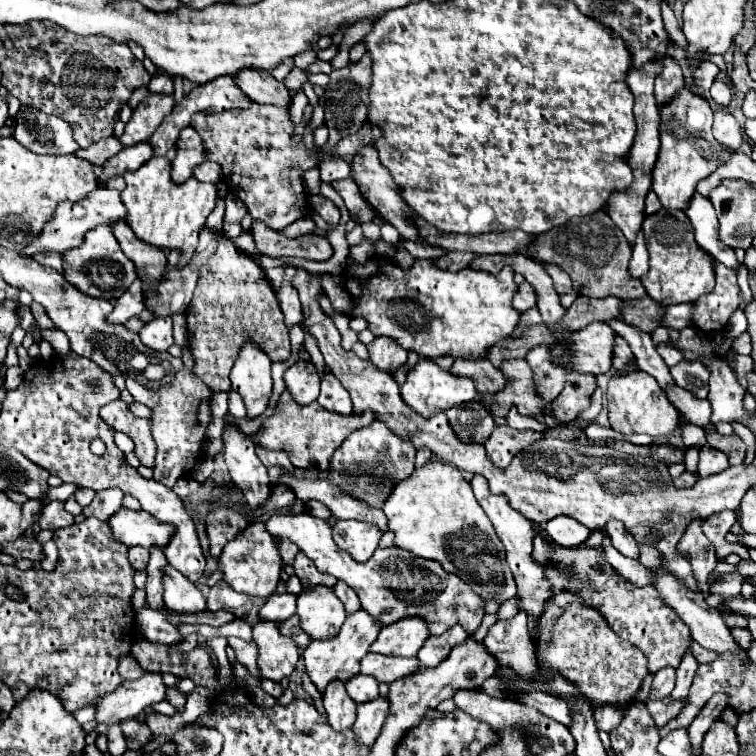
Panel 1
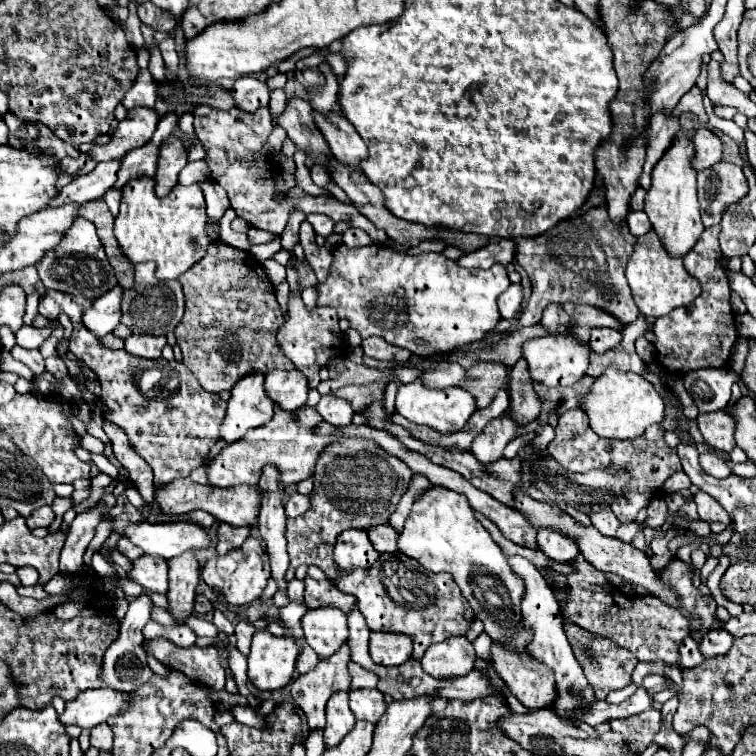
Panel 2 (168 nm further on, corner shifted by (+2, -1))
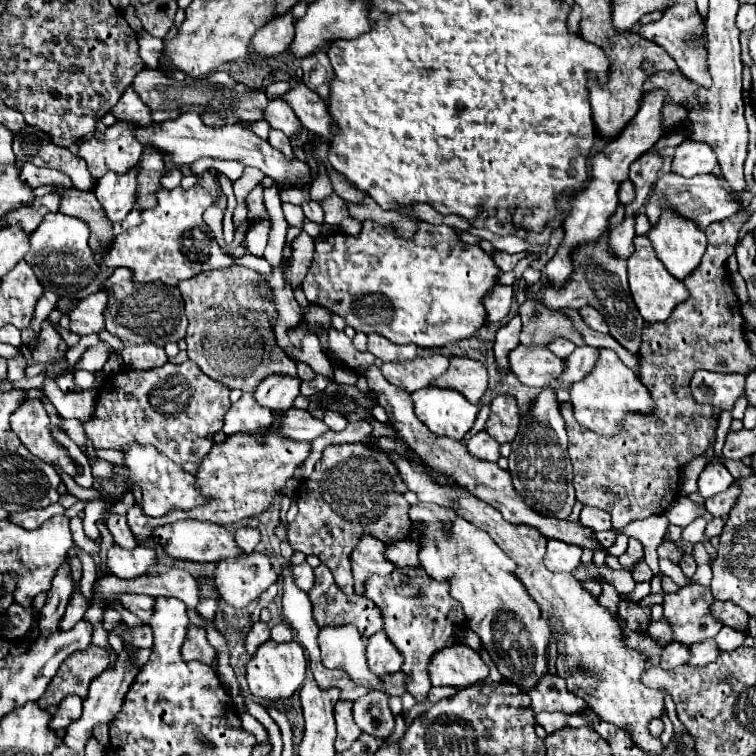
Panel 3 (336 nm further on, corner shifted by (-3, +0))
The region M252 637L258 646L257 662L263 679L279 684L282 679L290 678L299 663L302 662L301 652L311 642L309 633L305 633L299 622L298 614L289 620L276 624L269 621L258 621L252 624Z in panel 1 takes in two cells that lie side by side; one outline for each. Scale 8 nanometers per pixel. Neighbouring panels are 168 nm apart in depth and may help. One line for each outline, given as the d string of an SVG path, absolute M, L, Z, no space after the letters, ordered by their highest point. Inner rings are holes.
M298 614L290 617L289 620L283 621L279 624L282 634L290 637L291 641L294 641L295 645L300 648L301 651L305 650L308 644L311 642L309 633L305 633L299 622Z
M258 621L252 624L252 637L258 646L257 662L261 677L277 684L290 678L302 662L302 651L290 637L282 634L279 624Z

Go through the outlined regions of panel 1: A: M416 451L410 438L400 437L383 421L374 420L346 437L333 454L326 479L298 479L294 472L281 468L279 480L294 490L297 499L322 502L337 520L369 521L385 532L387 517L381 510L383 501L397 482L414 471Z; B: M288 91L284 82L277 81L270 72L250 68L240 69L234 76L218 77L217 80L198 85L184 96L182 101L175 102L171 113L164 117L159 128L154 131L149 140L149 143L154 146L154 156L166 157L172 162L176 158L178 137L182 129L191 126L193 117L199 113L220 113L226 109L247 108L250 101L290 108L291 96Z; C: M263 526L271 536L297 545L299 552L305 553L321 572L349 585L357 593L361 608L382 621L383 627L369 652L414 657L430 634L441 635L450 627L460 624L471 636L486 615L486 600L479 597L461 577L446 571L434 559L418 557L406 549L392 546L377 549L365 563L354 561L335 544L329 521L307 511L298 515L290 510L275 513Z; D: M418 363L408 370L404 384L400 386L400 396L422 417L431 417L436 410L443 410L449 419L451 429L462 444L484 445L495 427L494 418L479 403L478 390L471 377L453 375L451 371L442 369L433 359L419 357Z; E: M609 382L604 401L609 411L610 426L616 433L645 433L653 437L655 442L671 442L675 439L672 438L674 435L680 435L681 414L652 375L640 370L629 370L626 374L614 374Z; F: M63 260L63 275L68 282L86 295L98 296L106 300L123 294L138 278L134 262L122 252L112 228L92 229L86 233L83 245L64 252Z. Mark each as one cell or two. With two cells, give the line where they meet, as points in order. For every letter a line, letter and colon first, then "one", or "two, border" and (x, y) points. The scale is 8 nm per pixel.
A: two, border (326, 478), (344, 492), (348, 492), (352, 496), (380, 509)
B: two, border (233, 76), (233, 82), (250, 100)
C: two, border (383, 625), (390, 624), (404, 616), (419, 615), (425, 619), (430, 633)
D: two, border (477, 400), (453, 404), (444, 411)
E: one
F: one

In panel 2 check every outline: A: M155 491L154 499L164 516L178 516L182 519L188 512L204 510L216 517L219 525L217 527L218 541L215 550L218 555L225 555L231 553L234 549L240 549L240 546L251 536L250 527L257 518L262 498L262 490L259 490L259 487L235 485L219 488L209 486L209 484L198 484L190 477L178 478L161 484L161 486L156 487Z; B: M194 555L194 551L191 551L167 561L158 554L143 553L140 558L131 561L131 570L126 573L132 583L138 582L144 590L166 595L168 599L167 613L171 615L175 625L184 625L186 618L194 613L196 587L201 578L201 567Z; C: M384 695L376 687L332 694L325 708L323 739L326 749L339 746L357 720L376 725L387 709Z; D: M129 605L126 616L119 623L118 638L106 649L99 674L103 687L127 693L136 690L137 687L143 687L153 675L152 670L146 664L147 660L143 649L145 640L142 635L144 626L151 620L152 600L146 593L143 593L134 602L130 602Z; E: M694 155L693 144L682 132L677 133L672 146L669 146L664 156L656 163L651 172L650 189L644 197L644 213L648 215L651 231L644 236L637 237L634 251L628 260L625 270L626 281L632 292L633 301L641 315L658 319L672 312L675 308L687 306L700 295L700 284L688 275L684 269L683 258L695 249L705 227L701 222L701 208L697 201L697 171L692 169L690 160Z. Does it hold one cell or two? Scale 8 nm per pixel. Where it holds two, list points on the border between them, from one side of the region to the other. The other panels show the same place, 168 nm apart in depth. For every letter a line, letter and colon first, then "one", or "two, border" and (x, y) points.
A: two, border (219, 523), (223, 521), (232, 525), (249, 527)
B: two, border (167, 561), (168, 585), (166, 594)
C: two, border (349, 691), (348, 707), (357, 719)
D: one
E: two, border (651, 231), (656, 234), (660, 244), (671, 257), (680, 257), (682, 259)

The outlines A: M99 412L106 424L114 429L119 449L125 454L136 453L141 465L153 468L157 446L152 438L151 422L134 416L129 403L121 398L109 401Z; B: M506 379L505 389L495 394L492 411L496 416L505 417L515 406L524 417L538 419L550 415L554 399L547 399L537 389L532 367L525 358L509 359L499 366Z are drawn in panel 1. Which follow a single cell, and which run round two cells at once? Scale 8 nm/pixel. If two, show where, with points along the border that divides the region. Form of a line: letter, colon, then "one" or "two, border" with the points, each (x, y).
A: two, border (115, 432), (125, 433), (134, 443), (134, 451)
B: one

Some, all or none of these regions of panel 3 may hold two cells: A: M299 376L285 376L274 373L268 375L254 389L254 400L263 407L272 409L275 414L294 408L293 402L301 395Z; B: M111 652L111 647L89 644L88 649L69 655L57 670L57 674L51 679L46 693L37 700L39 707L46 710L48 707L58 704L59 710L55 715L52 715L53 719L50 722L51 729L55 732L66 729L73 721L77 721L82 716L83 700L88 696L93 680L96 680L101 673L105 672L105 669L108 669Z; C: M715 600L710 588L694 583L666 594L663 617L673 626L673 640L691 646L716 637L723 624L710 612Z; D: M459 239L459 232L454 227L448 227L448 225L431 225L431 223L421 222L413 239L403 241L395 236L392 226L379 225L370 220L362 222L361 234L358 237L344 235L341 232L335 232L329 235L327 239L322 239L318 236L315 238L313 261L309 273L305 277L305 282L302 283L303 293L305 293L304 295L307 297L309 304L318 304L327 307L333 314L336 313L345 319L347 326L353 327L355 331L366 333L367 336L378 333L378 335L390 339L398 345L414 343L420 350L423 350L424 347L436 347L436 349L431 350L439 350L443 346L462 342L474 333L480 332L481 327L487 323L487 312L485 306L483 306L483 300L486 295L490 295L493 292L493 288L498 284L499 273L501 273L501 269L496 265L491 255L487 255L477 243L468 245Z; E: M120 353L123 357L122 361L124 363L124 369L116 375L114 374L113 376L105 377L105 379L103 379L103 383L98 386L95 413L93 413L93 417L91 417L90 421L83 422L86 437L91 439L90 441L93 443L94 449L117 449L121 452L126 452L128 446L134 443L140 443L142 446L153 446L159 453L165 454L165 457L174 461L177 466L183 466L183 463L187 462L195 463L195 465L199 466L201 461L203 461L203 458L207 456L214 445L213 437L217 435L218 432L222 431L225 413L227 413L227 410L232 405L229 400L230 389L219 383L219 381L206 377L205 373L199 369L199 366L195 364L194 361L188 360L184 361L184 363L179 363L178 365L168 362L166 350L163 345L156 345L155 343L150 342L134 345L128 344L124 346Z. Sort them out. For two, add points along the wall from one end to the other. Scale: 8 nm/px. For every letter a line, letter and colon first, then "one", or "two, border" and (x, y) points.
A: one
B: two, border (84, 699), (78, 695), (69, 694), (57, 703)
C: one
D: one
E: two, border (167, 362), (159, 367), (144, 370), (135, 368), (124, 369)

